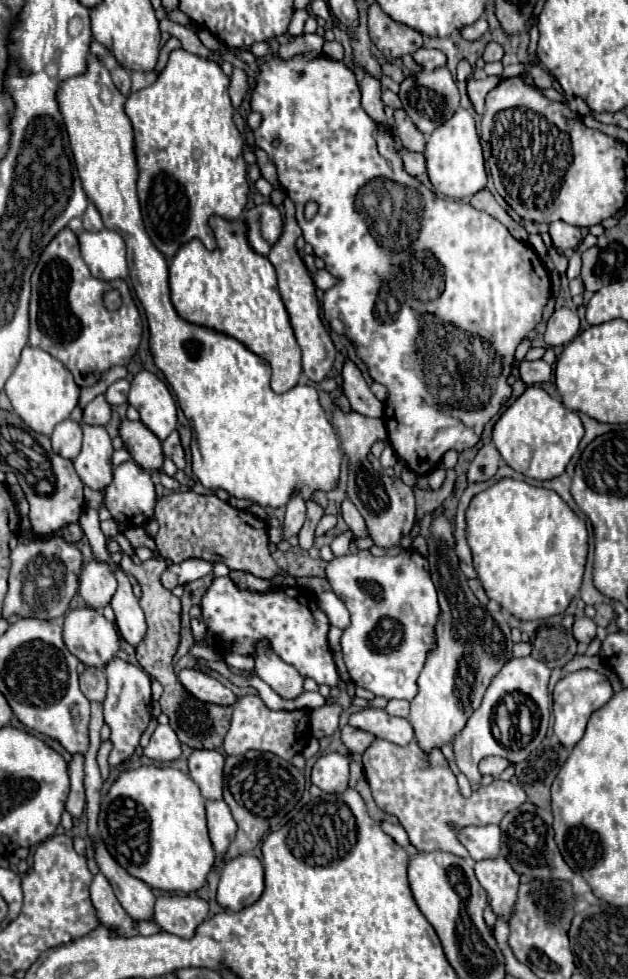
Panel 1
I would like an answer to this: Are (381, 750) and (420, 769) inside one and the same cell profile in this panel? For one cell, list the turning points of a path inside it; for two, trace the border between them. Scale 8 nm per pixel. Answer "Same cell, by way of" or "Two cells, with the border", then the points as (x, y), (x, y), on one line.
Same cell, by way of (399, 764)

